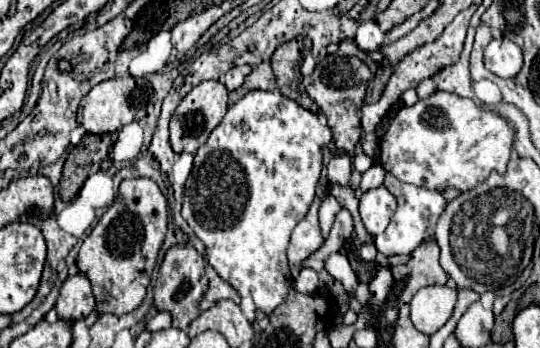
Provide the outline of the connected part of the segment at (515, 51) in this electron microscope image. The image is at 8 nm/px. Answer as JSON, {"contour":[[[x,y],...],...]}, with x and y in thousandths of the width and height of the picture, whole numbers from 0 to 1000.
{"contour":[[[941,109],[911,115],[896,138],[896,190],[926,224],[952,224],[967,201],[967,138]]]}

